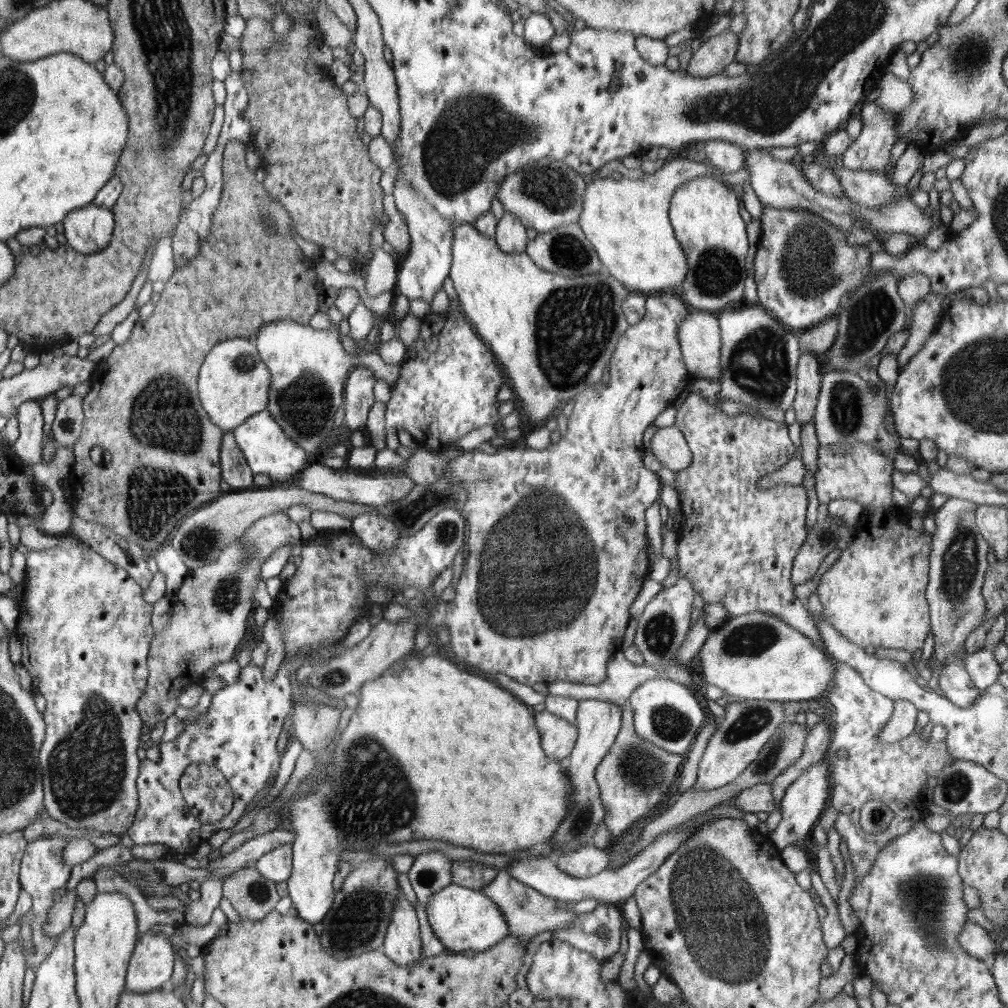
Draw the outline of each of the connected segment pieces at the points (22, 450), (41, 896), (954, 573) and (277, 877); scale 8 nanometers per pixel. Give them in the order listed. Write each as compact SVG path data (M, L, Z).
M27 400L17 408L17 422L19 422L19 436L17 440L11 444L11 450L15 452L15 456L19 460L23 460L23 466L33 466L33 464L41 464L43 462L43 418L41 418L41 408L37 400Z
M41 836L41 838L37 838L35 842L29 844L27 854L23 856L23 868L19 872L19 884L23 884L23 890L31 896L33 906L31 906L29 914L35 914L33 920L31 920L31 928L33 928L31 942L33 942L35 954L25 956L27 958L25 966L33 968L33 970L55 950L55 946L59 942L59 936L47 936L43 928L47 926L47 912L51 910L51 906L55 904L59 894L65 890L65 884L67 884L71 868L73 868L73 866L65 864L65 860L63 860L63 852L65 852L67 844L69 844L69 840L63 840L61 836Z
M949 498L941 508L933 510L935 532L931 534L929 554L929 580L925 586L925 598L929 604L929 620L933 634L933 658L935 666L941 666L937 686L945 700L957 708L969 708L979 698L979 690L973 686L969 674L963 668L965 656L957 658L959 648L965 646L969 632L977 630L985 616L985 600L981 598L981 586L987 572L987 548L989 544L981 536L975 524L975 508L971 500Z
M283 844L271 852L265 852L253 866L263 878L273 880L275 884L283 880L287 882L293 872L293 844Z

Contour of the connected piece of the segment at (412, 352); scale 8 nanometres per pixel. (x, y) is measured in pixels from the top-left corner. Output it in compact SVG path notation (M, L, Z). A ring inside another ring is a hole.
M449 276L443 280L441 290L447 294L449 308L441 316L429 312L421 318L419 338L415 340L415 344L407 346L403 362L397 364L401 368L399 378L391 386L391 398L385 408L385 432L391 428L395 428L397 434L399 430L407 430L413 438L413 444L421 446L427 452L441 452L443 448L459 444L463 436L469 436L477 428L493 426L499 418L497 390L503 384L503 378L499 376L499 370L493 362L495 356L489 352L487 344L483 344L483 340L473 332L467 318L461 314L461 302L455 294L453 280L449 280Z

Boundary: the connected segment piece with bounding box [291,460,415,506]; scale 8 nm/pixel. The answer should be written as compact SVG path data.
M313 462L303 470L303 476L297 476L291 486L301 488L301 490L309 490L315 494L323 494L329 496L331 500L347 500L347 502L355 502L355 504L369 504L369 506L387 506L389 502L401 500L405 498L413 488L415 482L407 476L407 478L393 478L393 476L367 476L361 472L341 472L339 470L331 470L321 462Z

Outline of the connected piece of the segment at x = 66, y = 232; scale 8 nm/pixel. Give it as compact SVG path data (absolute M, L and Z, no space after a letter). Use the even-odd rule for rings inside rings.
M87 204L87 208L77 208L75 212L69 212L63 220L63 236L67 246L71 246L77 254L97 254L103 248L107 248L107 244L111 244L113 240L113 232L115 232L115 214L107 208L99 208L93 204Z

